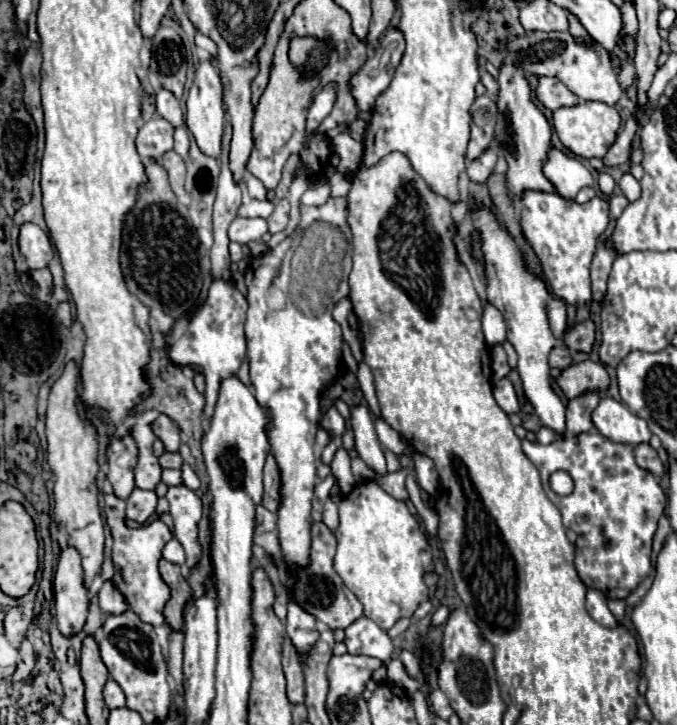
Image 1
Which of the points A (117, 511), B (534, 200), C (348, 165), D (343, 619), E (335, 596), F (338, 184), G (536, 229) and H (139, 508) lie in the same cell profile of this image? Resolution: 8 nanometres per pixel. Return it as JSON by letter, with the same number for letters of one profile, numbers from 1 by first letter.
{"A":1,"B":2,"C":3,"D":4,"E":4,"F":5,"G":2,"H":6}

